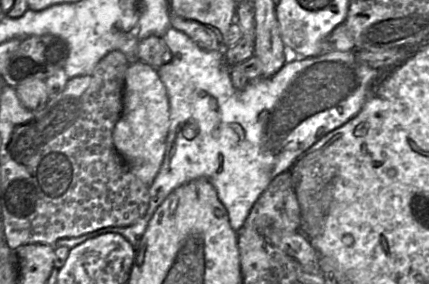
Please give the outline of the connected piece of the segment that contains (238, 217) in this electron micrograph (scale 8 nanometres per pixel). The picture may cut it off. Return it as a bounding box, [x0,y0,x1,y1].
[53,27,389,250]

